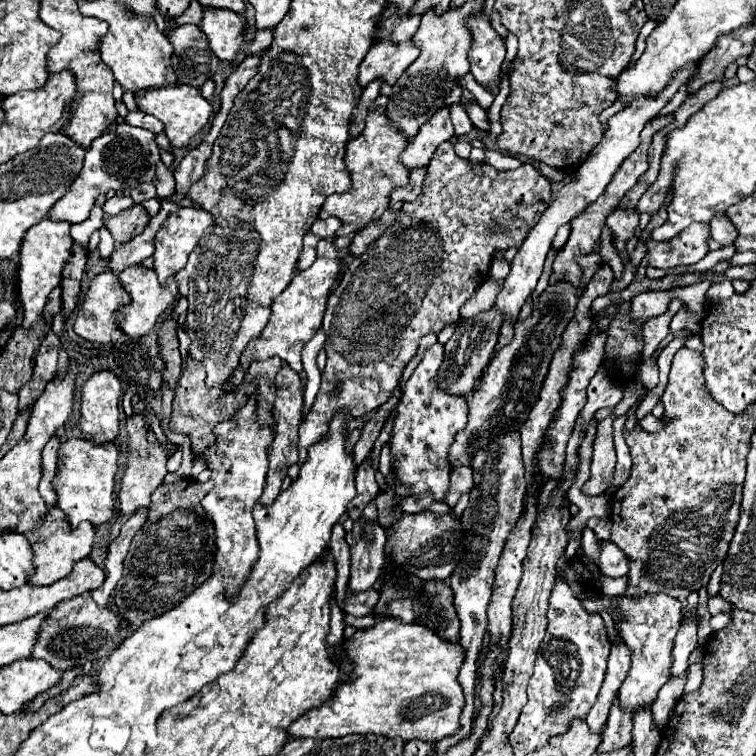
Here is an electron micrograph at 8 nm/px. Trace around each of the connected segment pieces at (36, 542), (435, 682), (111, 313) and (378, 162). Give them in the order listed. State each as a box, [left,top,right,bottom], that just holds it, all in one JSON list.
[[24,507,94,587],[288,619,464,743],[76,271,128,343],[318,97,410,237]]

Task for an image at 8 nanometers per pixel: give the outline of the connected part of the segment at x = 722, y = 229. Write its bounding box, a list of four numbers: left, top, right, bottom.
[710,215,738,247]

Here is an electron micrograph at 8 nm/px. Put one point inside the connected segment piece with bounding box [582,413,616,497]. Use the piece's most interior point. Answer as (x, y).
(604, 459)

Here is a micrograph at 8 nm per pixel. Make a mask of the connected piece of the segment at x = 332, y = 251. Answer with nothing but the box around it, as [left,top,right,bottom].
[244,239,348,385]

